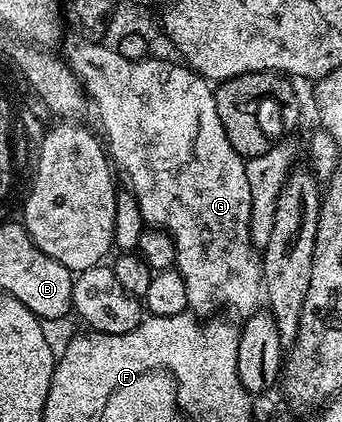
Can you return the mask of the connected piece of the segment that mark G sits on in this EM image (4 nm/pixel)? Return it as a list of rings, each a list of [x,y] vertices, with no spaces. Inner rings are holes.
[[[85,41],[82,45],[73,45],[67,52],[67,60],[69,62],[70,69],[73,70],[77,75],[78,81],[83,86],[83,92],[87,98],[88,104],[93,105],[93,113],[97,116],[96,128],[99,130],[100,136],[103,138],[103,144],[107,150],[107,156],[111,162],[112,168],[115,170],[116,176],[119,178],[120,184],[133,196],[135,203],[139,205],[139,211],[141,212],[141,218],[145,221],[146,226],[162,229],[165,233],[168,233],[169,238],[175,243],[175,251],[177,252],[177,263],[175,269],[181,273],[183,283],[186,284],[187,291],[187,305],[190,310],[198,318],[209,319],[217,313],[220,309],[234,309],[235,312],[241,313],[240,315],[248,315],[250,313],[258,312],[259,305],[257,300],[260,302],[263,297],[263,282],[261,280],[261,259],[259,256],[258,246],[253,244],[251,239],[251,231],[249,230],[249,220],[251,219],[251,183],[247,183],[247,171],[245,170],[246,158],[241,157],[236,151],[235,147],[231,147],[231,143],[227,139],[227,131],[223,131],[223,123],[219,123],[219,111],[215,111],[215,89],[210,82],[206,81],[204,77],[199,76],[198,73],[194,73],[192,69],[186,67],[184,64],[176,63],[174,60],[156,60],[156,59],[142,59],[139,61],[132,61],[127,59],[123,55],[119,55],[116,48],[110,47],[104,43],[98,43],[98,45],[92,45],[91,42]]]

